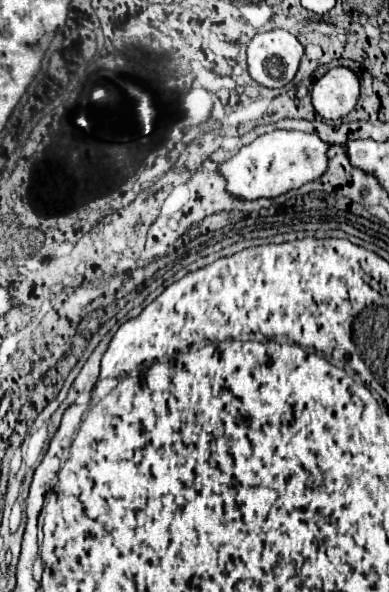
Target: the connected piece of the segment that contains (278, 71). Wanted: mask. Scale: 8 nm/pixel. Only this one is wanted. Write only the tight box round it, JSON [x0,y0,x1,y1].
[248,29,304,89]

